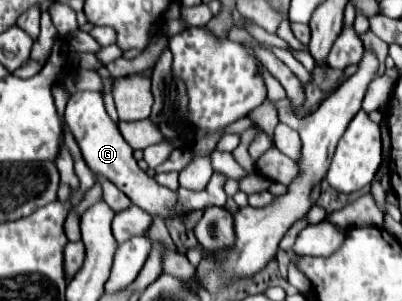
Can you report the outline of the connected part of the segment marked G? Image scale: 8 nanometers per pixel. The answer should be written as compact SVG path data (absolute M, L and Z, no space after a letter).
M76 91L66 105L64 111L64 123L68 125L68 129L72 131L82 157L86 161L86 165L100 177L112 181L124 195L128 195L128 199L138 205L140 209L148 211L150 215L160 215L160 217L174 217L172 205L176 203L176 195L158 185L152 177L148 177L136 163L134 155L132 155L132 147L124 141L122 133L118 131L118 125L108 117L106 109L104 109L104 99L102 93L96 91Z

